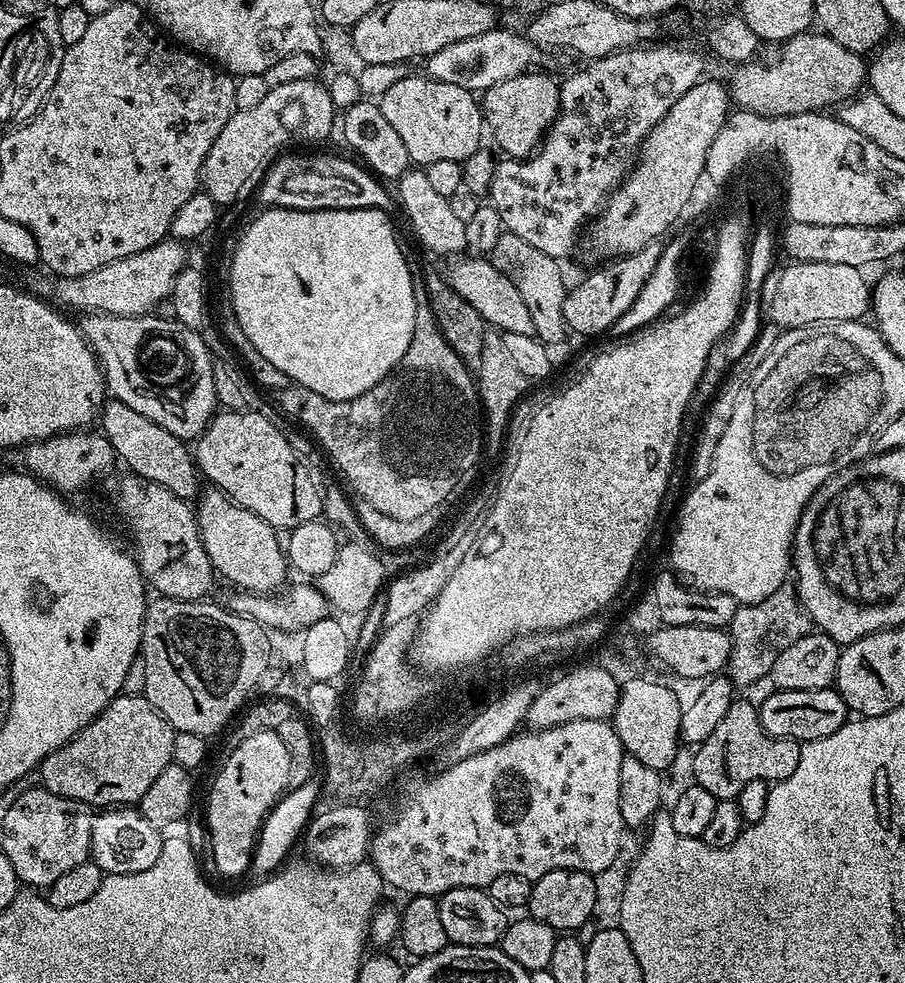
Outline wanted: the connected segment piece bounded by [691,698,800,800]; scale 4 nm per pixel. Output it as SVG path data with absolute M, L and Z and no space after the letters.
M745 698L733 699L732 705L722 717L722 722L715 726L710 736L695 749L696 757L692 760L692 777L695 783L702 785L710 794L714 794L717 800L735 800L736 795L746 786L746 782L755 780L767 780L775 782L782 778L790 778L794 769L798 767L798 754L800 744L789 740L787 736L771 736L762 726L758 708Z

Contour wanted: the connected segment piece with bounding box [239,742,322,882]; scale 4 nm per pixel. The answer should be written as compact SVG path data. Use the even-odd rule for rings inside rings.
M284 742L284 752L288 752L288 776L284 776L284 784L280 784L280 792L272 796L272 804L264 808L264 816L260 816L260 824L256 824L256 836L252 836L252 852L248 852L248 864L240 868L239 879L244 882L259 881L277 871L289 859L288 851L291 850L295 840L297 843L301 839L317 807L315 806L316 795L322 792L322 782L300 782L299 784L292 782L293 752L286 742Z

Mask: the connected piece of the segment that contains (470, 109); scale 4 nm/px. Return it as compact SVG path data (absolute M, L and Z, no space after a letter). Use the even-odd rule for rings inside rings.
M405 74L401 80L394 82L394 86L390 86L390 90L386 90L384 96L379 97L378 103L382 114L402 138L413 165L423 166L445 158L463 162L469 160L481 147L480 135L483 137L486 132L482 108L477 97L471 92L462 90L462 86L450 86L450 82L431 80L426 74L420 76Z

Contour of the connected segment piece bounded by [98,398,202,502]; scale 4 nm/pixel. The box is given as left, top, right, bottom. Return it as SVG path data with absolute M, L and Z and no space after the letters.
M112 398L103 405L98 417L102 434L110 442L121 461L128 463L127 471L133 476L154 482L158 486L166 486L170 494L178 494L178 498L192 502L197 499L202 488L202 480L194 459L194 452L185 441L178 439L170 430L158 426L158 422L150 422L146 414L138 414L138 410L130 410L121 400Z

